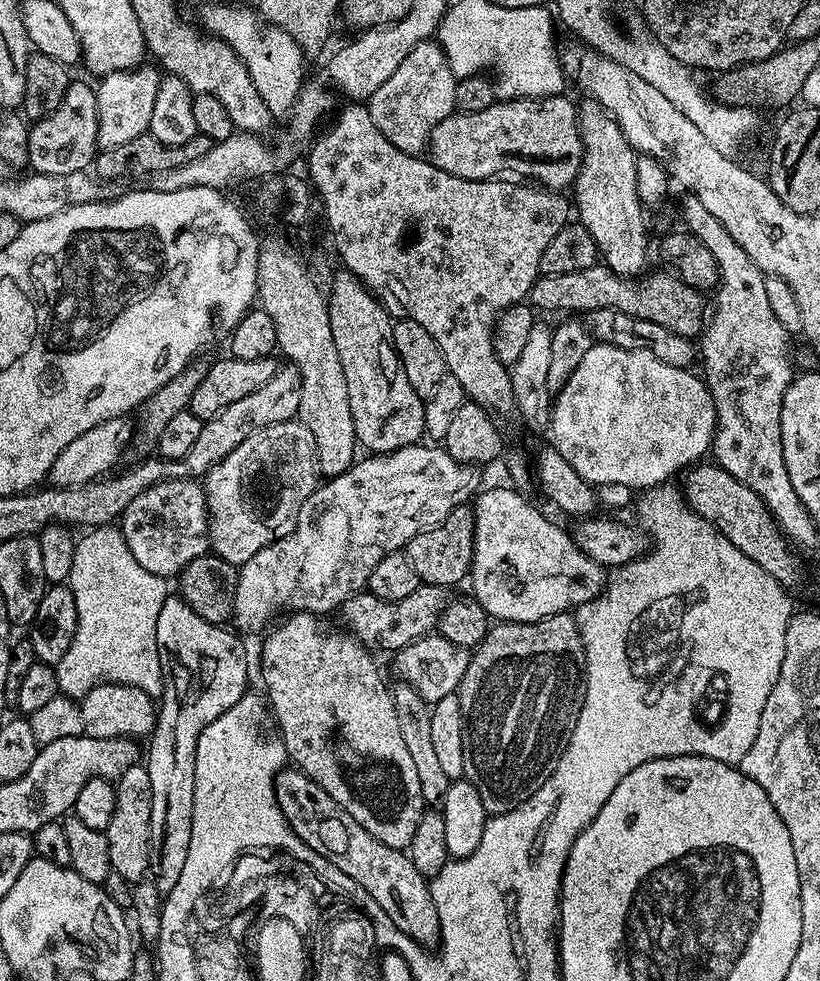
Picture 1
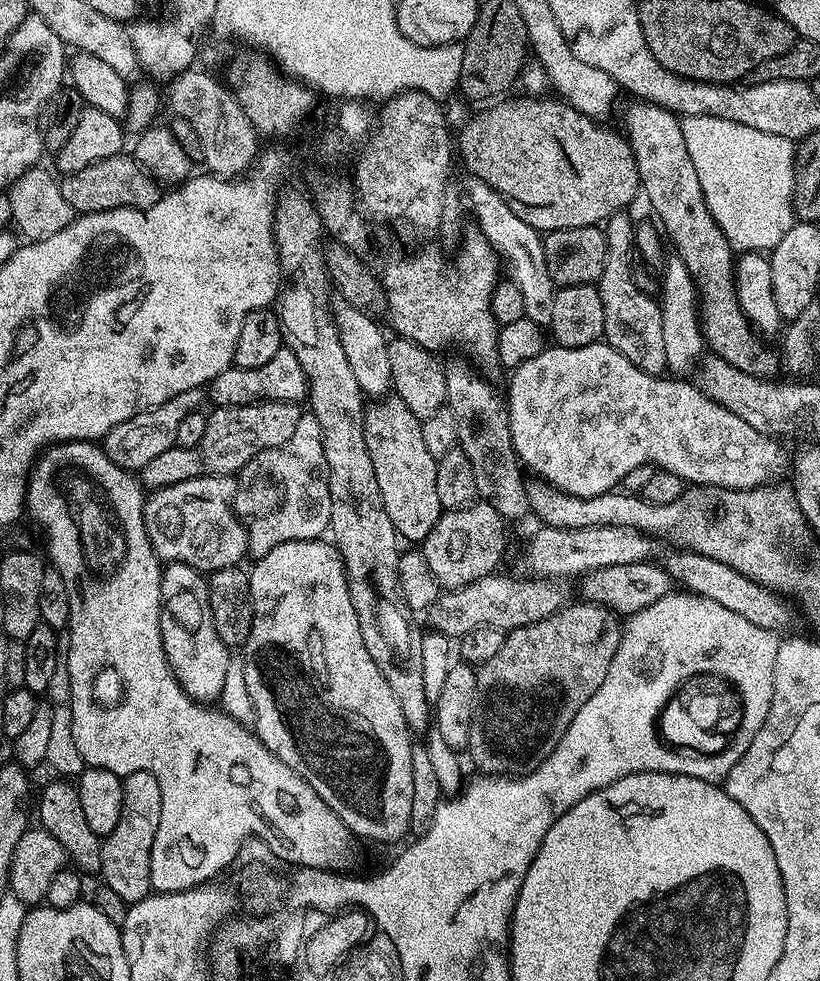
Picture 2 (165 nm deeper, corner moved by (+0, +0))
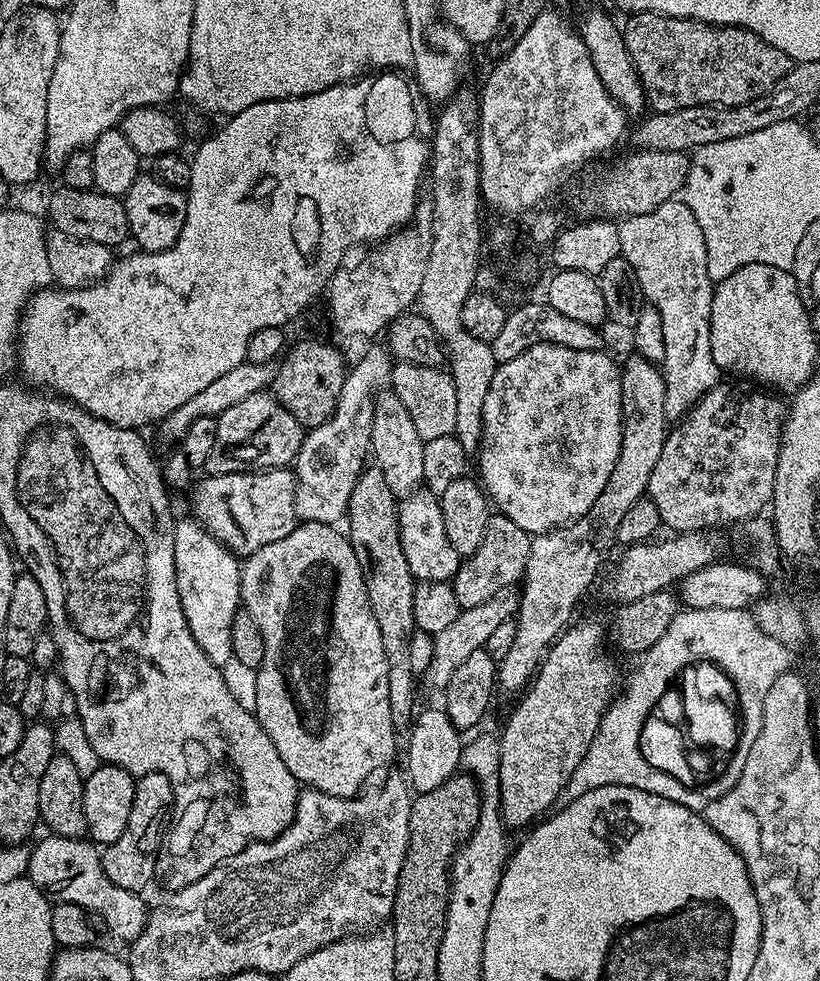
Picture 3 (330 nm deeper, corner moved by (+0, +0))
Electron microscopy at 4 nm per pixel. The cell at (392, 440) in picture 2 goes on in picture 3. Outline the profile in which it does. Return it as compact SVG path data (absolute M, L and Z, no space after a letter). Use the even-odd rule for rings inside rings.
M417 490L412 496L405 496L398 504L398 526L402 554L406 554L406 566L410 566L410 574L417 582L430 580L451 581L461 566L462 558L454 546L450 546L450 538L446 538L446 525L442 523L440 501L427 490Z

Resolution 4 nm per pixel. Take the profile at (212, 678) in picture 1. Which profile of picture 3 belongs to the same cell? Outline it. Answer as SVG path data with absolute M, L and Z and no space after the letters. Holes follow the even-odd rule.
M195 519L179 521L176 524L176 533L174 534L174 570L176 571L176 585L178 586L178 598L182 604L182 614L186 616L186 622L190 628L190 634L194 636L194 642L198 642L198 646L202 650L202 654L206 654L206 658L210 658L210 662L214 662L217 666L222 666L226 662L232 660L232 647L230 646L230 634L232 633L232 623L234 622L234 614L241 611L242 601L240 598L240 570L241 561L232 553L232 551L223 544L219 544L217 540L205 530L202 525L197 524Z

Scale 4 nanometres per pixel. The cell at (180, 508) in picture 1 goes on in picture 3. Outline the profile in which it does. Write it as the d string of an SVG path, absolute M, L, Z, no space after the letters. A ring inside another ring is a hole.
M269 468L259 472L235 472L234 474L211 474L197 479L192 492L192 512L197 524L213 536L219 544L230 549L237 557L246 558L252 552L262 550L262 546L270 546L270 542L278 542L278 538L286 538L297 526L295 471L288 468Z

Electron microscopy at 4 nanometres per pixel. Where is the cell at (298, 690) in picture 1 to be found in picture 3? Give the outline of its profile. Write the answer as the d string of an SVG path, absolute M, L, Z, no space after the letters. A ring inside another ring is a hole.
M313 520L297 523L294 531L286 534L286 538L278 538L278 542L270 542L270 546L262 546L262 550L252 552L246 557L240 570L240 598L243 611L248 612L250 618L254 618L254 622L258 622L262 643L266 646L266 650L262 653L262 662L256 669L258 678L258 698L254 709L256 721L260 723L262 730L266 730L266 734L270 734L274 750L278 750L282 762L286 762L286 770L290 770L290 774L297 782L309 788L316 788L319 792L336 796L340 800L349 800L371 781L368 779L379 768L386 767L396 756L396 728L392 725L394 706L390 702L386 650L382 650L382 633L378 630L378 622L370 610L364 571L358 562L358 554L354 554L354 546L339 527Z

